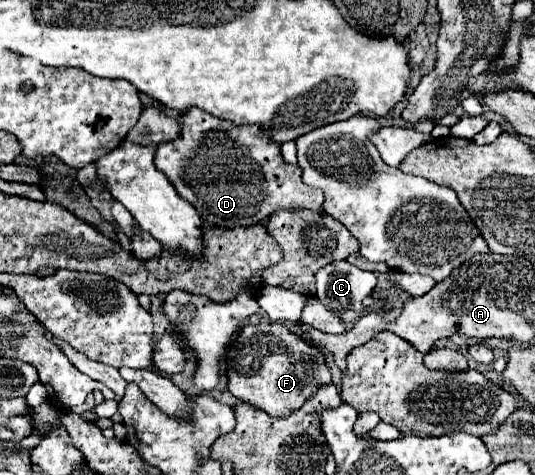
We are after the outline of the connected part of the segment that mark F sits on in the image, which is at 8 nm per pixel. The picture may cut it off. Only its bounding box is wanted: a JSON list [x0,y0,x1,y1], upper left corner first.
[226,323,332,419]

